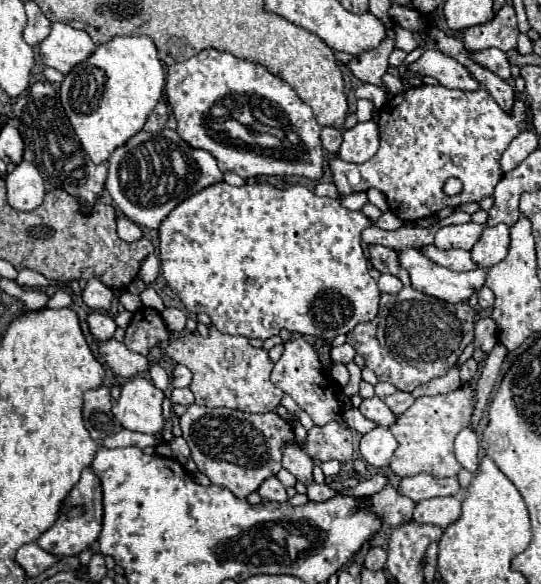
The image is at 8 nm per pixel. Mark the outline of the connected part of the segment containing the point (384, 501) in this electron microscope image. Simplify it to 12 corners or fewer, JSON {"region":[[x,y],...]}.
{"region":[[386,486],[372,508],[390,526],[412,520],[416,502]]}

